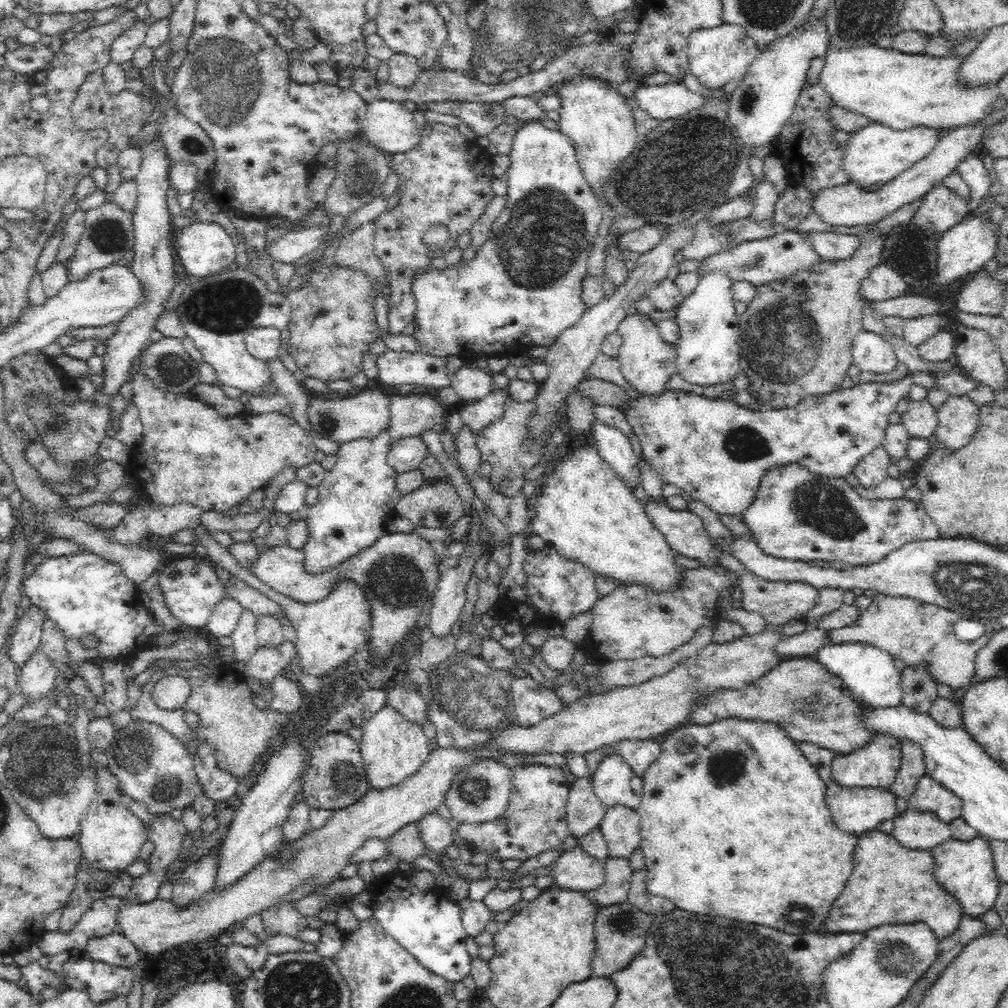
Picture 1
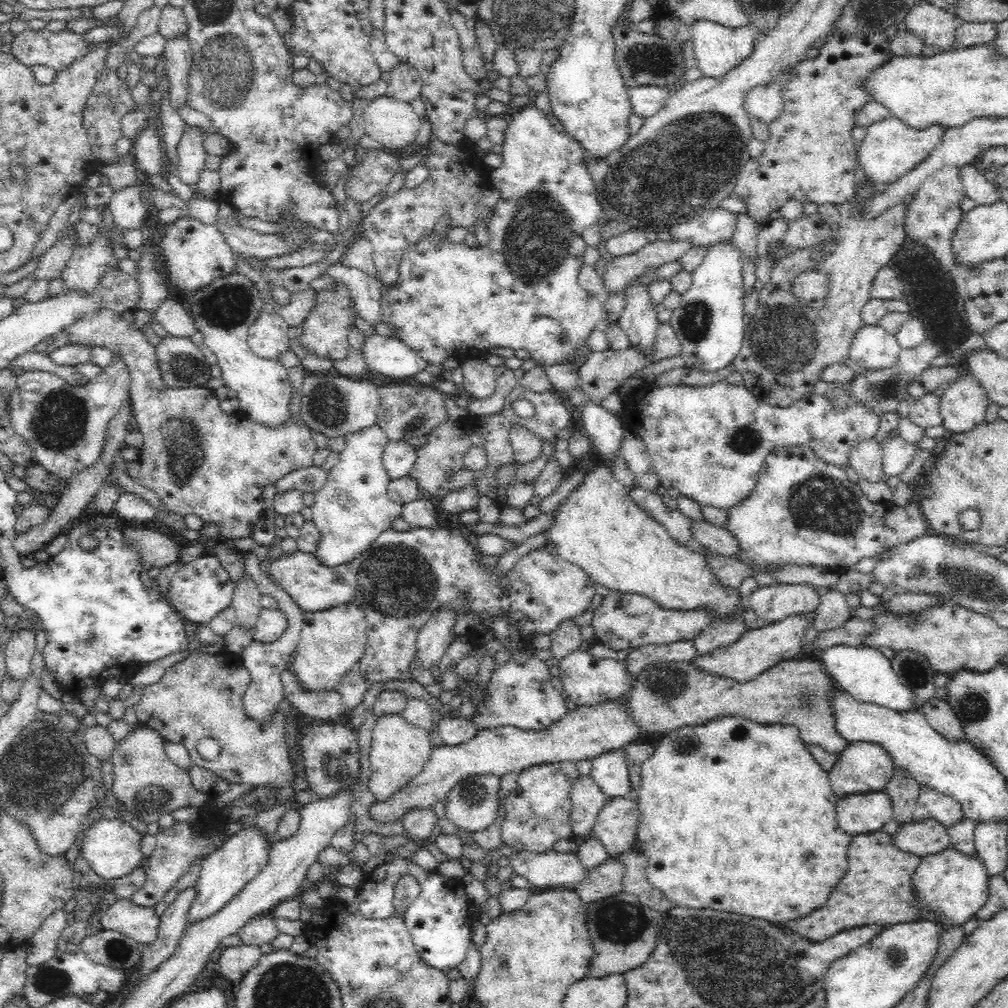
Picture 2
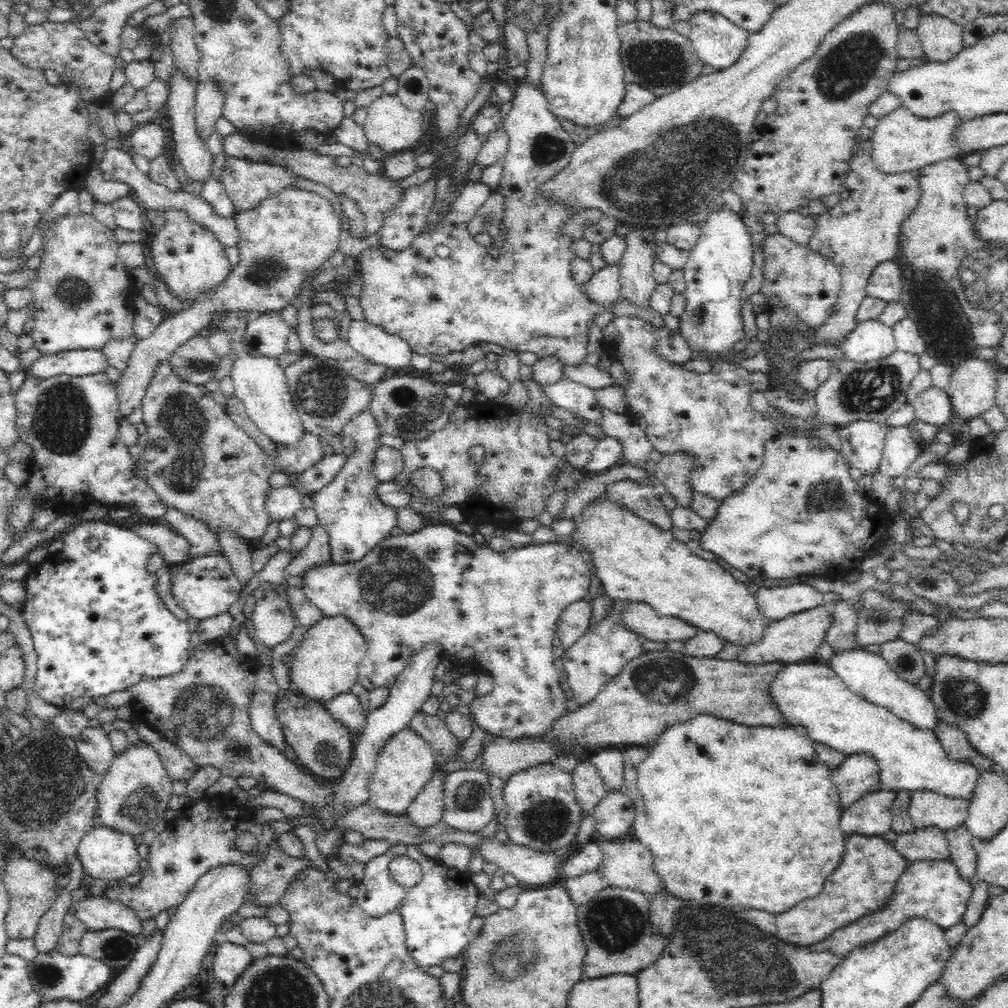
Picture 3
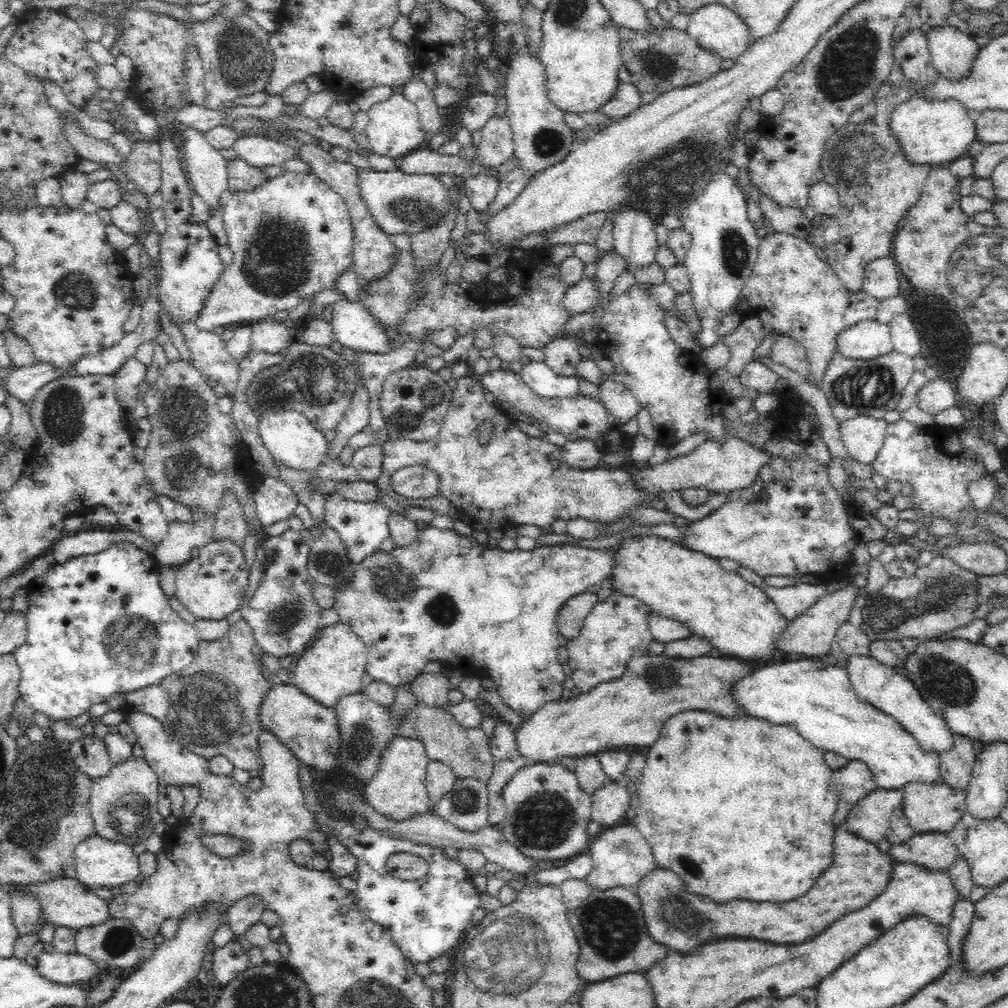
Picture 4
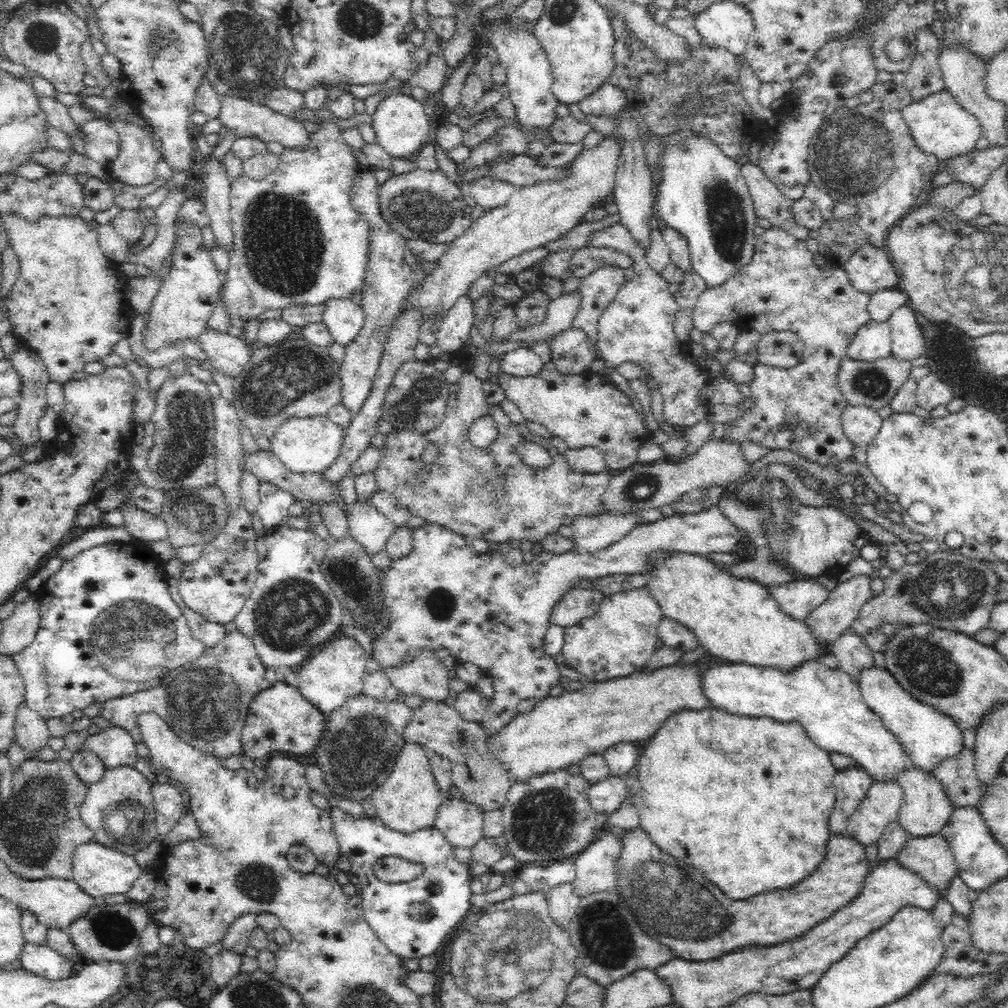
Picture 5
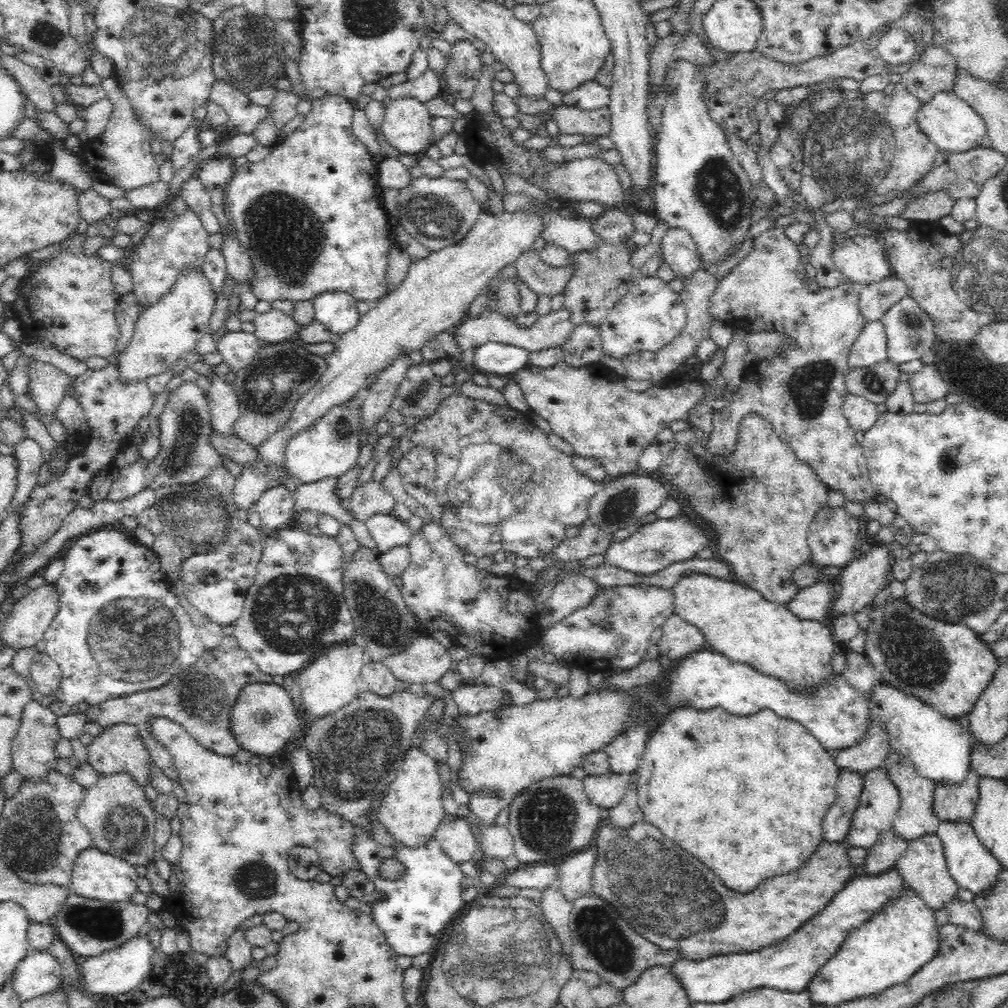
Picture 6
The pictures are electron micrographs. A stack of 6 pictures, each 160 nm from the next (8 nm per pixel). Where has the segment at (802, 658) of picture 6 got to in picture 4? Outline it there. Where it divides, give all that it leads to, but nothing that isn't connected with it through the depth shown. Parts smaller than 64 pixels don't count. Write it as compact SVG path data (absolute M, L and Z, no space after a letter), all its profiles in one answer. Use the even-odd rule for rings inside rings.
M656 535L626 536L618 545L620 553L617 555L617 566L611 579L615 585L614 592L642 600L654 613L686 626L692 635L705 640L720 654L737 657L744 662L786 658L784 651L778 649L778 642L782 640L785 631L788 631L791 622L783 617L780 609L762 588L756 588L739 574L726 572L716 559L688 550L670 539Z

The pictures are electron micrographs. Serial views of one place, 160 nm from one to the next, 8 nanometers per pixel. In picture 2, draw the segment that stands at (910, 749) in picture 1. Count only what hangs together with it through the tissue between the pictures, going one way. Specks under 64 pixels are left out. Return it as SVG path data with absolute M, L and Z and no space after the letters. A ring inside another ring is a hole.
M894 772L885 791L891 798L892 818L902 824L913 821L913 810L919 798L920 786L913 780Z

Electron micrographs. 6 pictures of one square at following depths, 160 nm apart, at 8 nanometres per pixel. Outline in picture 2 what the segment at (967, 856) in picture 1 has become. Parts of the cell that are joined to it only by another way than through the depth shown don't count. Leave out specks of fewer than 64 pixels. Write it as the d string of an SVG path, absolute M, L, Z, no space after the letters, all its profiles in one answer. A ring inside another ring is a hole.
M951 847L922 857L910 877L915 909L923 916L929 914L935 918L942 930L948 926L961 926L972 920L986 902L988 877L986 867L977 856L965 857Z

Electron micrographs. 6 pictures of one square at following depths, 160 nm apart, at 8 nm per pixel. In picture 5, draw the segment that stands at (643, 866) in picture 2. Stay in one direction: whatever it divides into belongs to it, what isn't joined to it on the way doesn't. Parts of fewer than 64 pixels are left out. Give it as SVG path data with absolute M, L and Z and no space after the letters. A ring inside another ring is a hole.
M601 832L596 840L572 858L576 876L572 890L580 898L589 894L612 890L615 885L613 860L621 844L614 834Z

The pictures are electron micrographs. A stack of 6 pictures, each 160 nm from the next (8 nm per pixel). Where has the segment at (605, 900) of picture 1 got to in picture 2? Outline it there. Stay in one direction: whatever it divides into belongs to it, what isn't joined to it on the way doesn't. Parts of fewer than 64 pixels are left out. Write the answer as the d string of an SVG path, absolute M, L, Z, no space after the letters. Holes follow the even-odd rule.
M608 858L606 862L587 871L583 881L574 885L572 890L587 905L622 891L622 877L623 866Z

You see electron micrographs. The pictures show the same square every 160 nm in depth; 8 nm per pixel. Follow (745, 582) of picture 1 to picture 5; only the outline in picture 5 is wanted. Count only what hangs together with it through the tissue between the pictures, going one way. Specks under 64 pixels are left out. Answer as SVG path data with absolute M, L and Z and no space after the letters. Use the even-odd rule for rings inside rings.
M811 578L771 588L770 593L784 614L798 621L806 621L812 610L824 604L831 594Z

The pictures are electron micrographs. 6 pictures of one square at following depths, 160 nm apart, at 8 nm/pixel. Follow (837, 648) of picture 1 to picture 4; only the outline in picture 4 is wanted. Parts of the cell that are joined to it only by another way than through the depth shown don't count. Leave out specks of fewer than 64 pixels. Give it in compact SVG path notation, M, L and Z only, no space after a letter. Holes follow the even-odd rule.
M854 654L846 666L853 690L860 701L866 702L896 722L916 741L924 754L947 753L954 746L954 733L941 714L936 714L920 697L916 687L903 675L896 673L893 667L882 664L874 657Z

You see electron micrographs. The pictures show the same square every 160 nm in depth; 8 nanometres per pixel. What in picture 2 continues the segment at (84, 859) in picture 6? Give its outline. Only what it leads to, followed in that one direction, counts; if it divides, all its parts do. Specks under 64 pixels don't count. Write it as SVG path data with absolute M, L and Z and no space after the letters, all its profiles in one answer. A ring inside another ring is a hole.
M104 813L102 818L95 820L85 831L82 841L80 856L86 859L90 868L106 880L122 878L130 874L136 867L140 867L140 860L143 855L140 851L142 834L136 831L130 824L126 824L121 818L114 817L113 814Z

